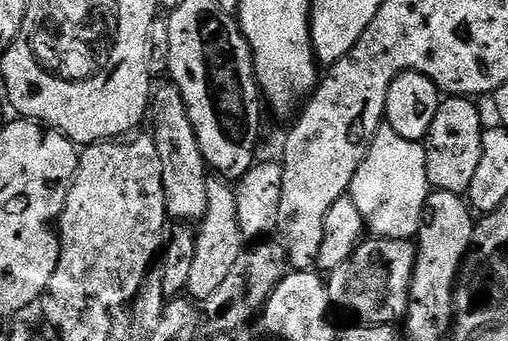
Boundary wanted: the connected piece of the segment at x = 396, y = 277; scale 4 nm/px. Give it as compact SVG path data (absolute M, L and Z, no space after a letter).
M363 238L358 248L344 261L329 272L326 288L331 304L351 315L359 324L397 324L405 320L410 304L410 286L418 256L417 246L408 239Z

